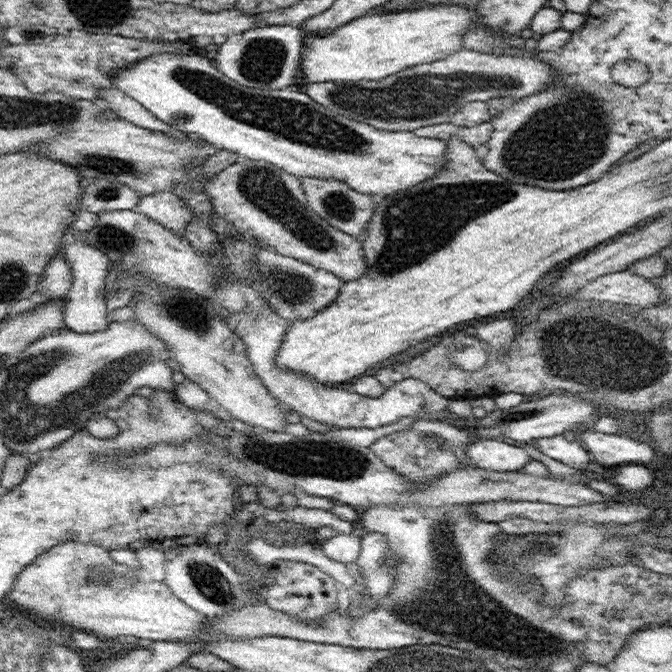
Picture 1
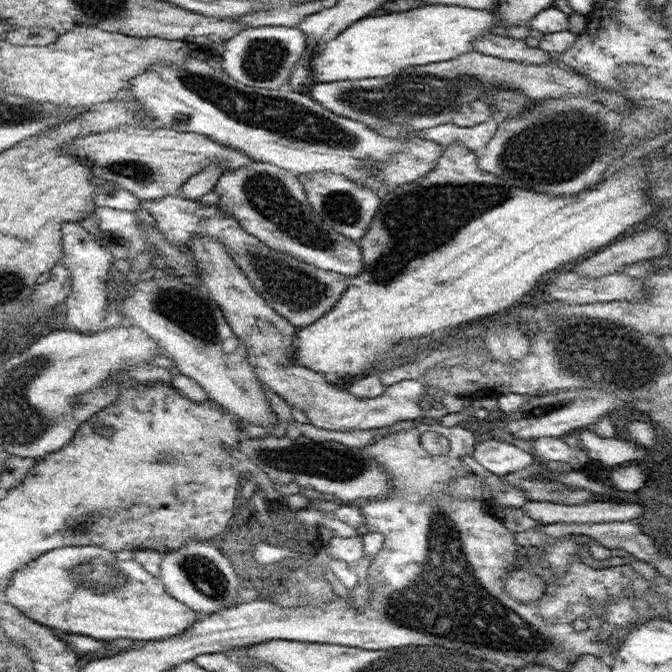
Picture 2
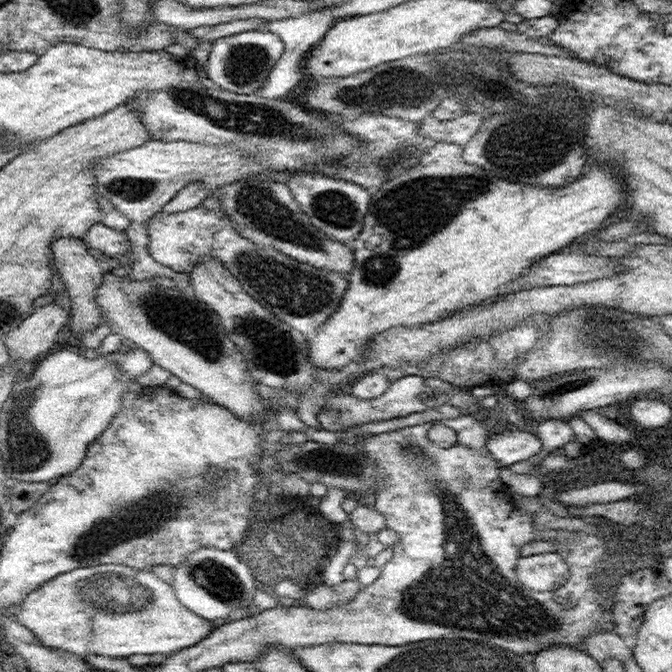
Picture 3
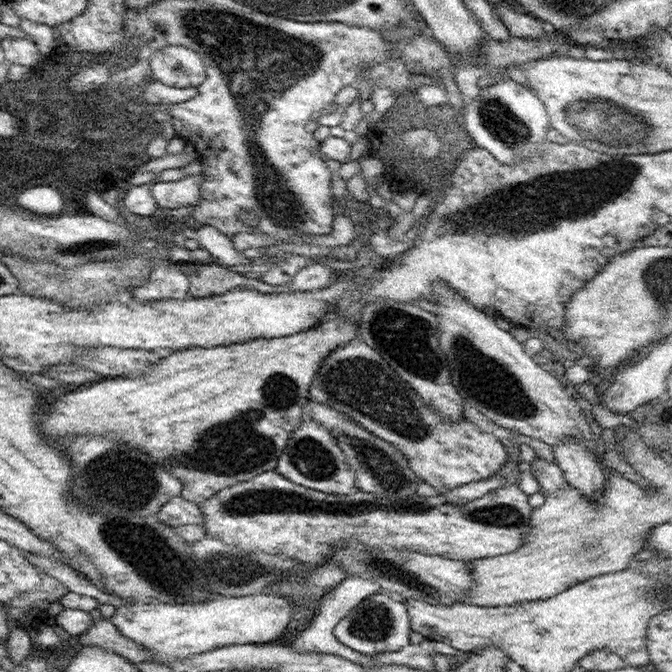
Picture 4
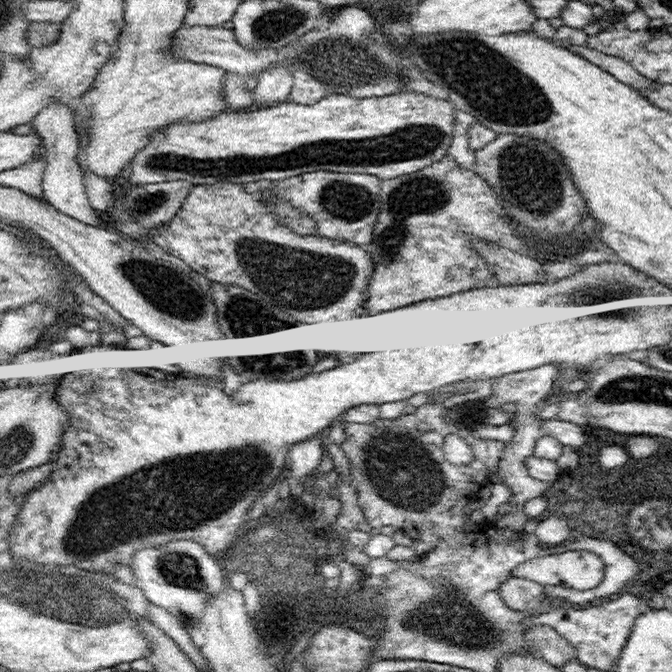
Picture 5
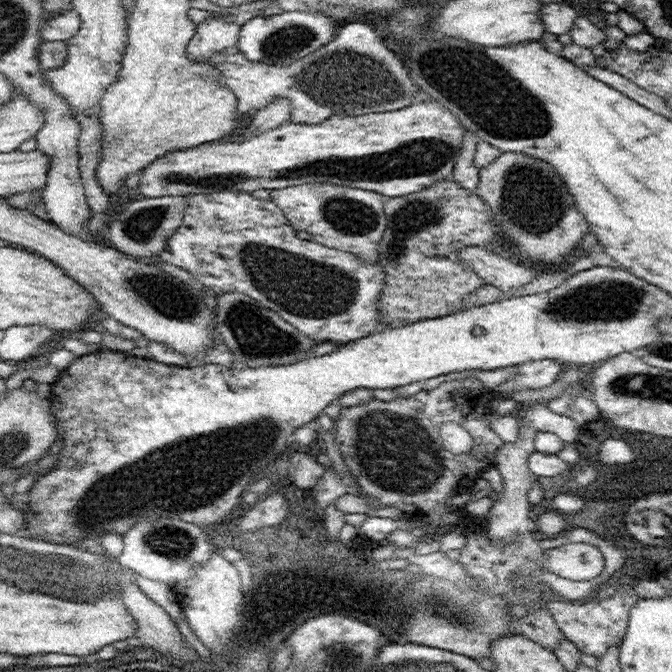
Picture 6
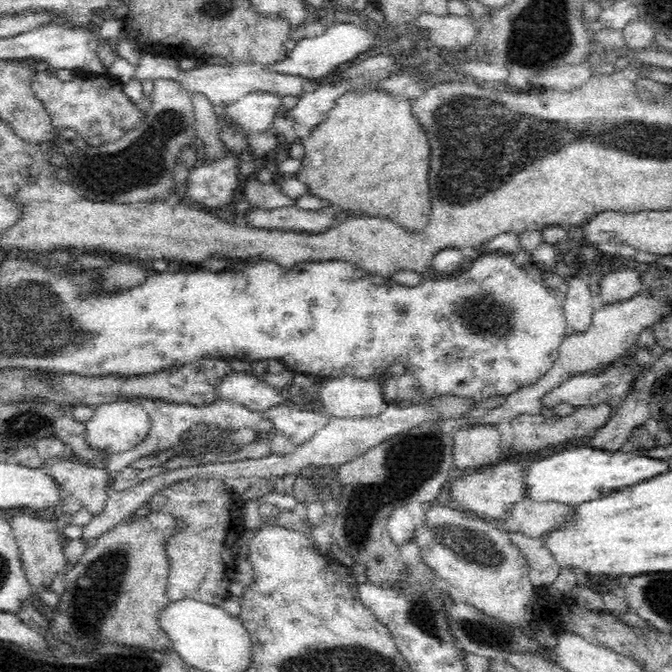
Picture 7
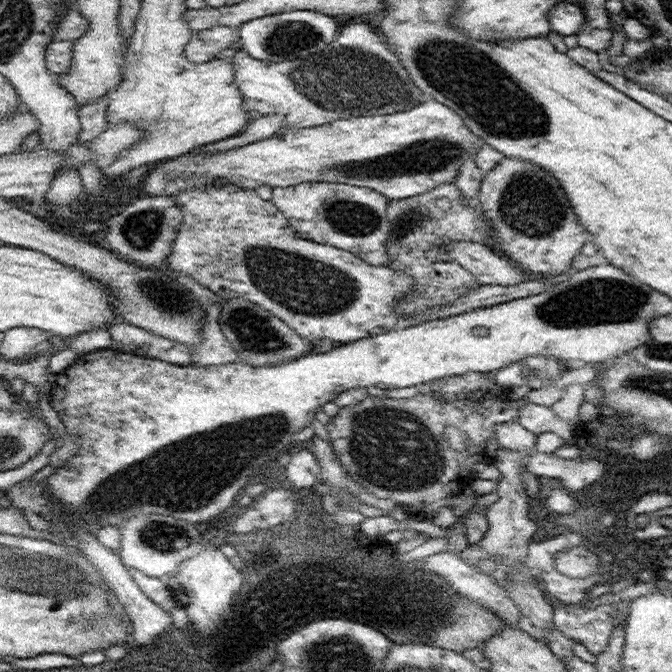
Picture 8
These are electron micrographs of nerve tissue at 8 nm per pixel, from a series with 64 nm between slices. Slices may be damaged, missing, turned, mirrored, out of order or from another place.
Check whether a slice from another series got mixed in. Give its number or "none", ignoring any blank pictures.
7

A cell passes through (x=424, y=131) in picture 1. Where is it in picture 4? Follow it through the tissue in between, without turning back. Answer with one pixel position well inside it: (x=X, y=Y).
(x=176, y=511)

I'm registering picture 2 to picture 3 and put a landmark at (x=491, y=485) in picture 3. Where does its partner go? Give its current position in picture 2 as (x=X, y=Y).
(x=480, y=496)

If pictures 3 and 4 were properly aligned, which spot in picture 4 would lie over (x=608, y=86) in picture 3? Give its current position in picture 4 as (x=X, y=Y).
(x=23, y=532)

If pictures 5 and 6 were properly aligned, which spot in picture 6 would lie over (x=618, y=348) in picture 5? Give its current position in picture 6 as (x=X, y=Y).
(x=618, y=345)

